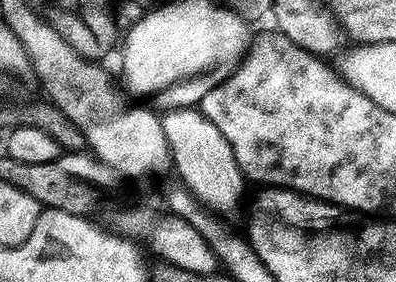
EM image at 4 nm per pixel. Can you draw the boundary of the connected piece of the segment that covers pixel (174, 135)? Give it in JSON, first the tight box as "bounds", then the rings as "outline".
{"bounds":[161,108,247,215],"outline":[[[186,108],[170,110],[161,118],[161,127],[173,158],[172,169],[181,177],[180,185],[188,190],[198,202],[218,215],[229,214],[237,206],[241,193],[247,187],[237,162],[233,159],[232,148],[220,134],[215,124],[201,115],[200,109]]]}

